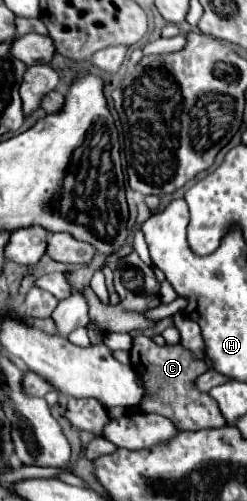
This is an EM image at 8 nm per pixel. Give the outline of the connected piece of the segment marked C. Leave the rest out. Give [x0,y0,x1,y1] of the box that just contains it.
[129,335,225,431]

